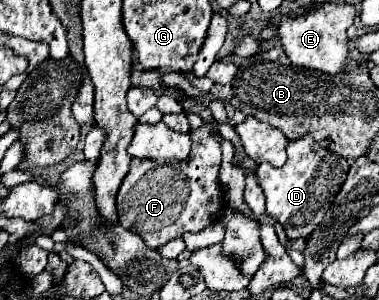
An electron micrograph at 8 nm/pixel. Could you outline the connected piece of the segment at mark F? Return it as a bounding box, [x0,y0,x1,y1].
[118,125,226,249]

